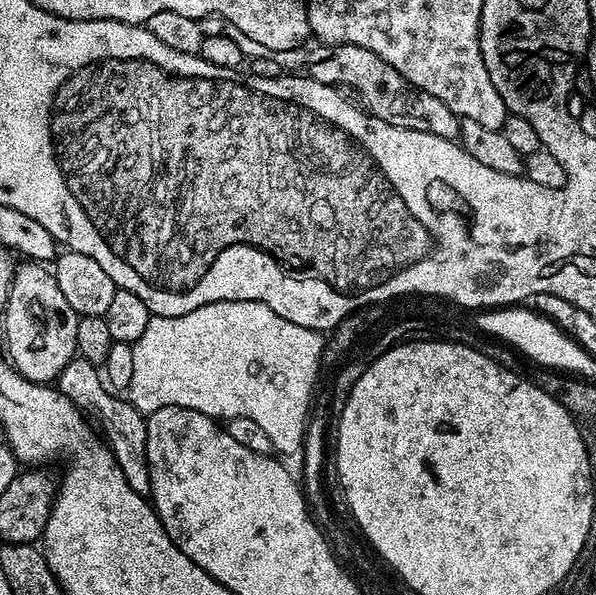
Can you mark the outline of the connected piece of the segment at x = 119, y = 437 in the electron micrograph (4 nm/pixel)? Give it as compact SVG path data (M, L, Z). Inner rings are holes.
M79 356L72 358L70 364L66 364L66 368L57 378L56 387L82 412L94 412L98 415L104 432L104 434L102 433L103 439L118 461L118 466L126 477L127 484L139 494L149 495L152 485L150 484L149 462L146 460L146 428L148 424L145 415L138 412L132 402L125 397L112 393L105 384L99 367Z

